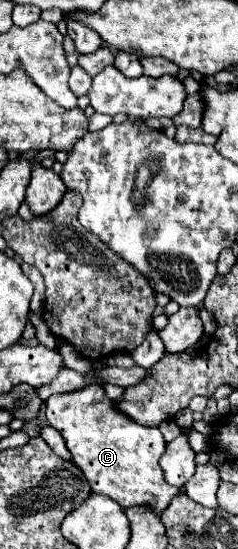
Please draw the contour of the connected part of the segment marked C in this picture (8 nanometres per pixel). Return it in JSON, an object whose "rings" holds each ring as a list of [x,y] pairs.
{"rings":[[[88,386],[70,394],[54,394],[46,402],[46,420],[56,428],[72,454],[72,462],[84,472],[92,492],[110,496],[124,510],[148,506],[152,514],[162,516],[178,488],[170,486],[158,460],[166,448],[158,428],[146,428],[114,410],[102,386]]]}

